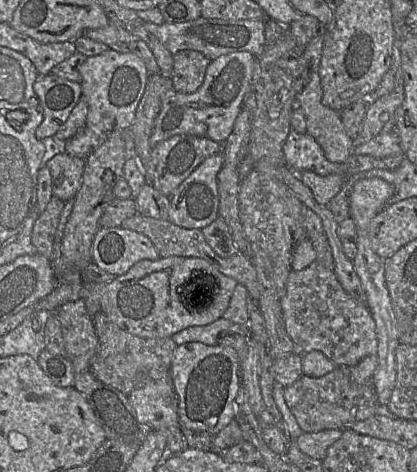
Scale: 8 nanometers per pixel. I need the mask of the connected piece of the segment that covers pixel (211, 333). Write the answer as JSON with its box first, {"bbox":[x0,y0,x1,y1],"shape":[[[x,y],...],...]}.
{"bbox":[171,317,250,346],"shape":[[[221,317],[209,325],[188,327],[173,334],[171,338],[177,346],[187,342],[200,342],[208,346],[215,346],[219,344],[219,334],[221,332],[250,335],[248,326],[234,324]]]}

